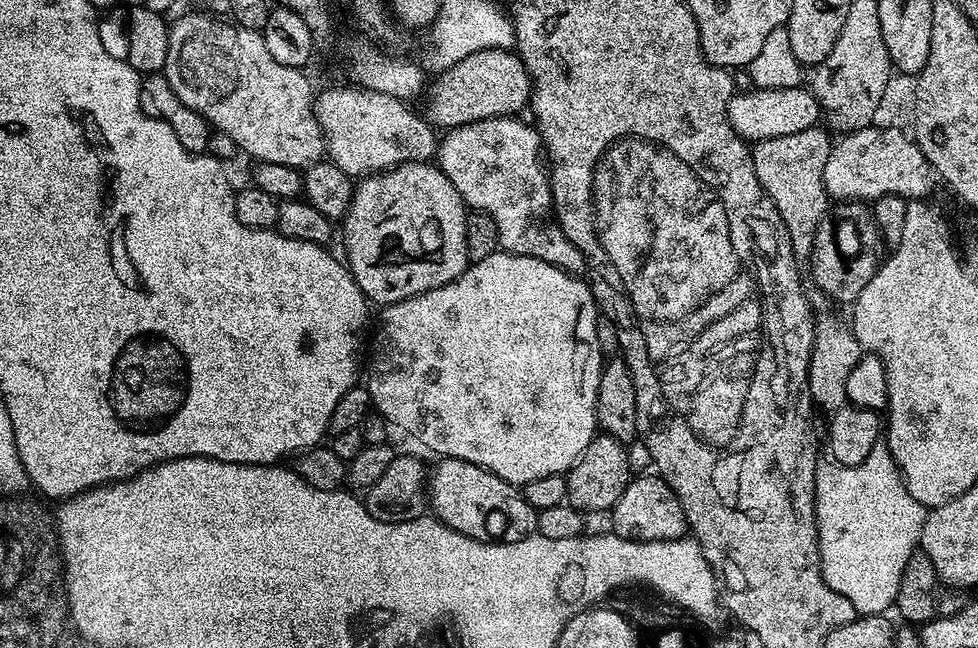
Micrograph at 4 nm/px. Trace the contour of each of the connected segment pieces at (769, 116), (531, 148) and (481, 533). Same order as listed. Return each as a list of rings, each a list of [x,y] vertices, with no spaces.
[[[807,87],[754,88],[751,91],[735,93],[728,100],[728,121],[745,141],[785,137],[787,134],[813,128],[821,121],[820,104]]]
[[[495,116],[447,129],[439,137],[438,167],[469,209],[485,212],[498,226],[500,248],[526,258],[538,258],[573,274],[585,271],[582,250],[566,238],[552,207],[552,182],[542,159],[540,134],[516,116]]]
[[[440,458],[426,480],[426,500],[436,519],[475,540],[487,541],[488,519],[497,512],[508,523],[509,537],[523,538],[536,532],[536,509],[528,507],[521,489],[507,484],[498,474],[465,460]]]

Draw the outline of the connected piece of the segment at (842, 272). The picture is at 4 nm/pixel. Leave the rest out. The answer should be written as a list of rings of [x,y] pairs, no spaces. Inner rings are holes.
[[[844,202],[837,208],[840,209],[825,216],[818,226],[810,257],[812,280],[819,291],[827,294],[829,300],[837,305],[851,306],[856,303],[858,294],[866,290],[866,282],[874,278],[882,263],[882,237],[872,223],[872,210],[867,203]]]

